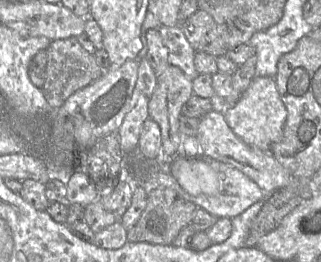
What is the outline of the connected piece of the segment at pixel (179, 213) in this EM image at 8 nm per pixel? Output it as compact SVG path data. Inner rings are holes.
M171 188L150 189L146 207L136 225L128 229L127 240L132 243L173 244L179 232L191 223L197 209L197 205L185 200Z

